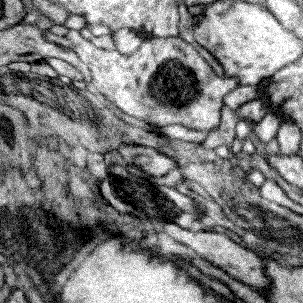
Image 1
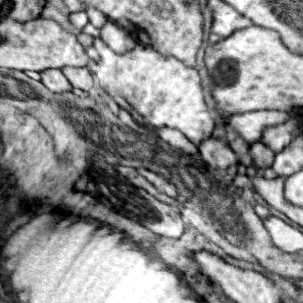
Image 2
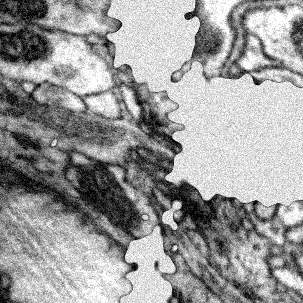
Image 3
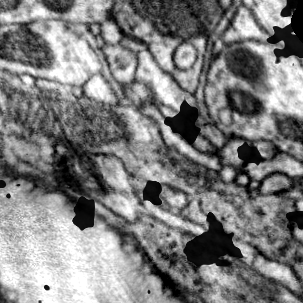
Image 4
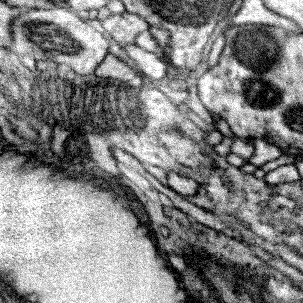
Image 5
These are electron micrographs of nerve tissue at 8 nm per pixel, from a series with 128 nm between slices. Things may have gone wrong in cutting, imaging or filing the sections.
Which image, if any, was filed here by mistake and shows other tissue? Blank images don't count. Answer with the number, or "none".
none

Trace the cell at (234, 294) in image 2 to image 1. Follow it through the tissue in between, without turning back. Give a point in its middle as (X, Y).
(243, 264)

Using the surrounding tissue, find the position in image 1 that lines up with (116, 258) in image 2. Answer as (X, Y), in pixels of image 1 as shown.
(135, 262)

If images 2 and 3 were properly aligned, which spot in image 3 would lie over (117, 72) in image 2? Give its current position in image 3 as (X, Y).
(139, 95)

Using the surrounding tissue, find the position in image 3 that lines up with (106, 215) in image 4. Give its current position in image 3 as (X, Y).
(108, 225)

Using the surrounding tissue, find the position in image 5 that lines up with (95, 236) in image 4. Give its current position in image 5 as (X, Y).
(104, 207)

